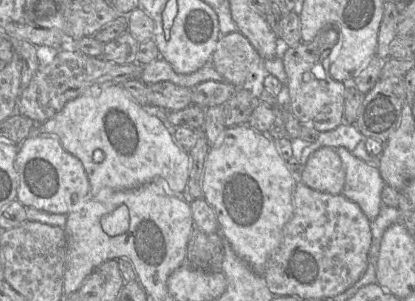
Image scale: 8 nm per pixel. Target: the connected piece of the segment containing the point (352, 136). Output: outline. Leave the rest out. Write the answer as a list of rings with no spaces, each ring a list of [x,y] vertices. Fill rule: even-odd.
[[[343,122],[337,128],[319,133],[315,142],[308,144],[302,151],[299,170],[303,170],[308,158],[319,148],[331,147],[337,149],[344,147],[353,152],[359,142],[365,141],[366,137],[354,124]]]

